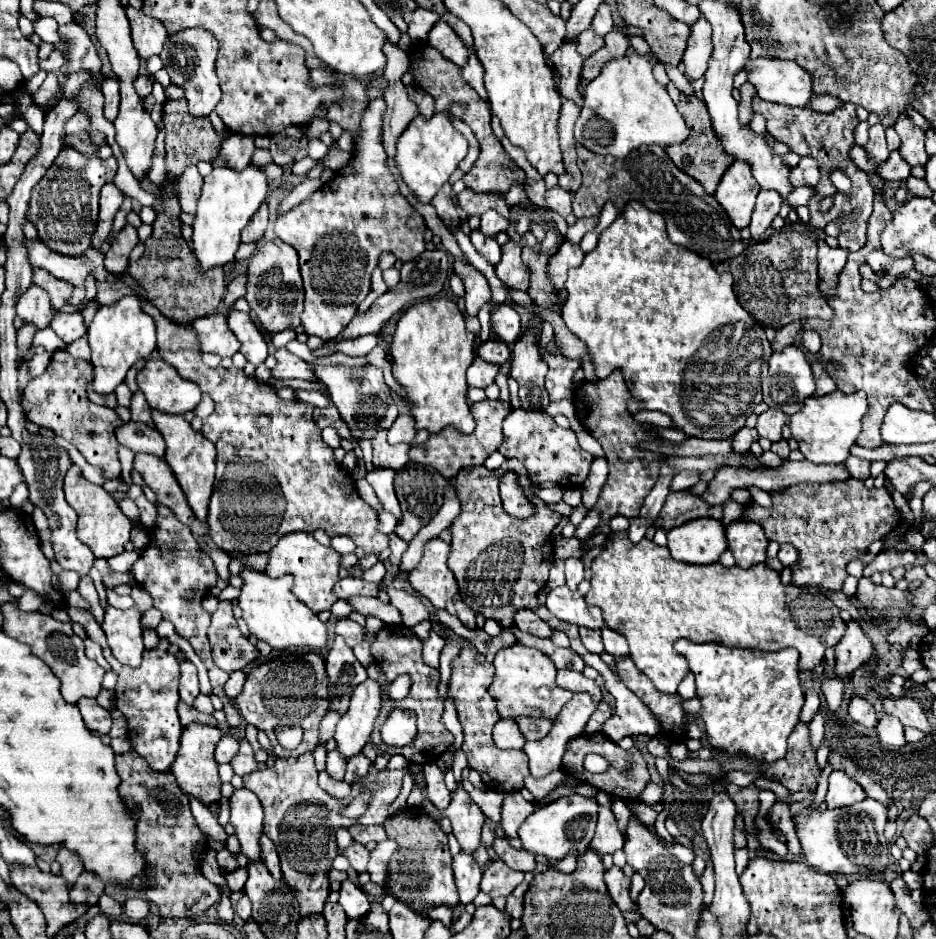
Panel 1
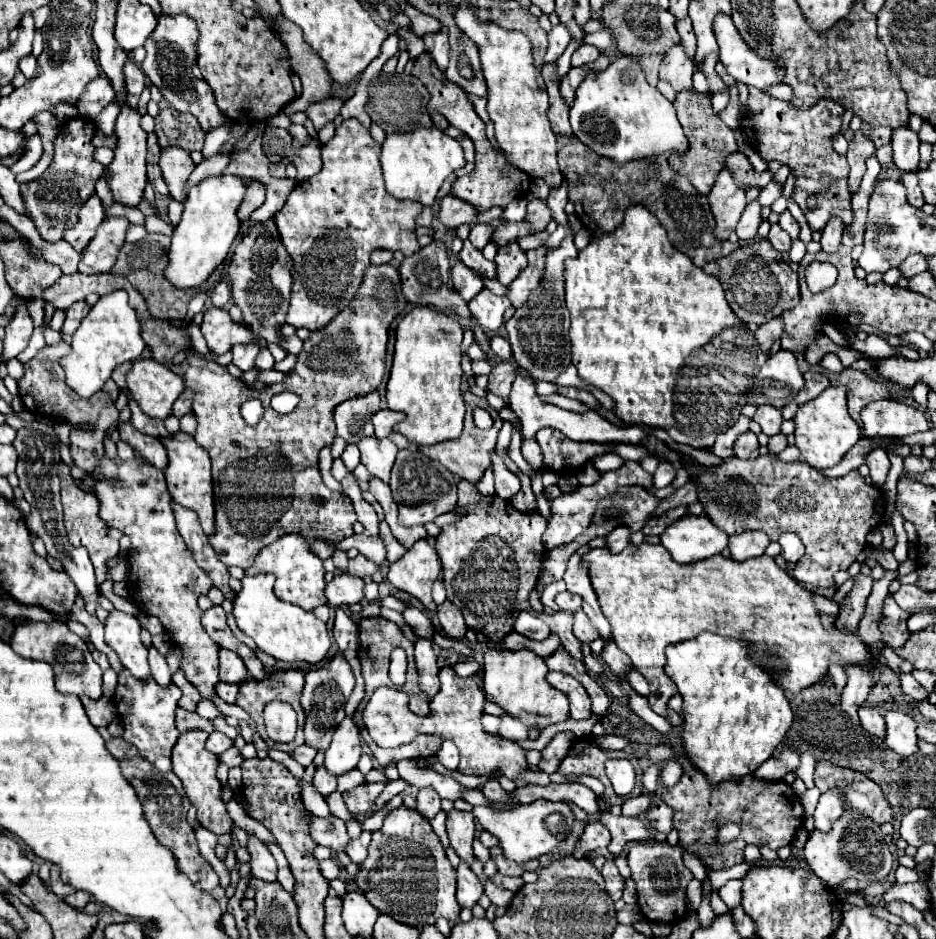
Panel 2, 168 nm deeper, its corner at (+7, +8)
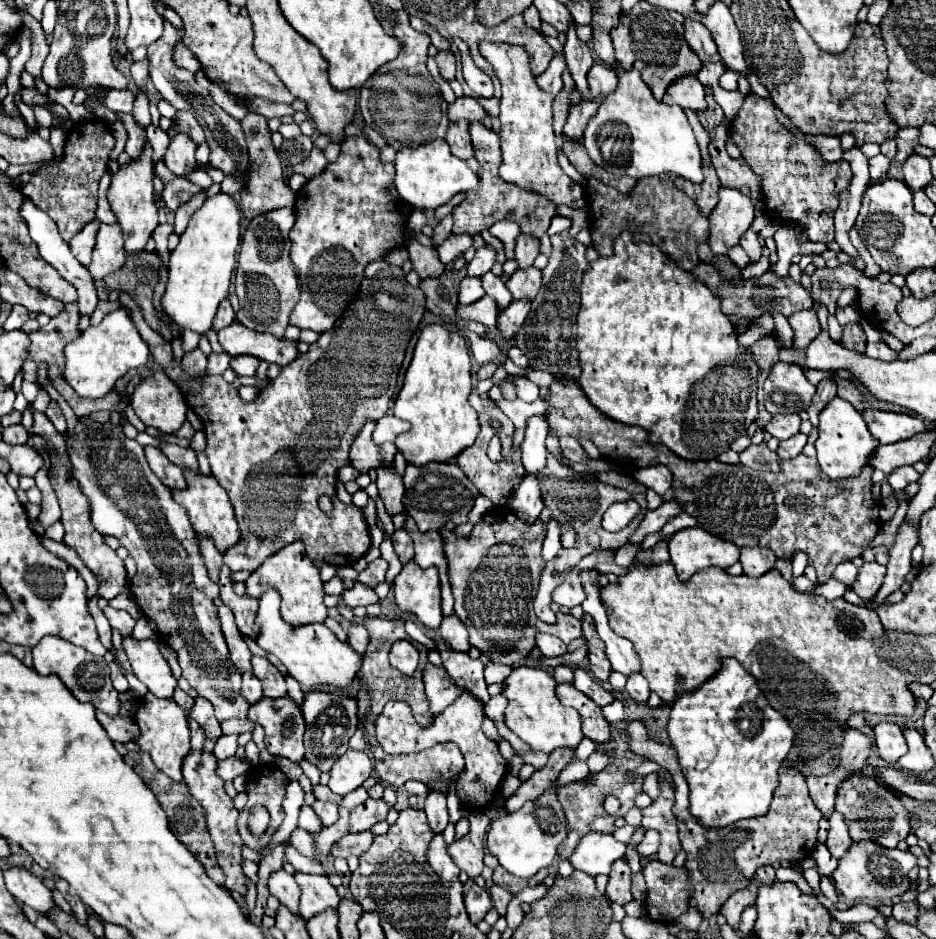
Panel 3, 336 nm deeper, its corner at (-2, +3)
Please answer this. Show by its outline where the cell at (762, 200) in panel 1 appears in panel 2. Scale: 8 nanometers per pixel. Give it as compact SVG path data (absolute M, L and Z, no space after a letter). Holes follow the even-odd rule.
M753 201L753 203L747 205L747 209L741 215L739 225L735 229L739 241L751 241L751 239L755 239L759 223L761 223L761 205L759 205L759 201Z

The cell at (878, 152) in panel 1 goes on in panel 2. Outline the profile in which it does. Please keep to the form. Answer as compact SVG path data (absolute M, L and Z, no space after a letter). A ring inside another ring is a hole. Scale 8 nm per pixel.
M861 131L855 133L853 141L849 143L849 151L847 151L847 161L849 161L849 179L851 179L851 187L849 187L849 193L853 195L861 183L861 177L865 173L865 159L869 155L875 153L875 145L869 137L865 137Z

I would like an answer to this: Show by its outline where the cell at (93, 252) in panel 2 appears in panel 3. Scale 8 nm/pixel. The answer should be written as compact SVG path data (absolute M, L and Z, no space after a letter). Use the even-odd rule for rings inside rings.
M102 224L96 236L96 246L92 252L92 262L88 266L88 272L94 280L106 278L108 274L116 272L122 262L126 260L124 250L124 238L118 224Z

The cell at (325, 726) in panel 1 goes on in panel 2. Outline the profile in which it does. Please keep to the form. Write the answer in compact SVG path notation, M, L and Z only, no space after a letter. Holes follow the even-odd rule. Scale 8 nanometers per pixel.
M301 745L301 747L297 747L297 749L295 749L291 755L293 755L293 759L295 759L299 765L303 765L303 767L309 767L309 765L313 763L313 759L315 759L317 751L315 751L313 747Z

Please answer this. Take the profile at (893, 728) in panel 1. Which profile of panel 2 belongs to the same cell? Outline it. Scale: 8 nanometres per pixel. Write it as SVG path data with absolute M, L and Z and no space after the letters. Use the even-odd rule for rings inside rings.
M887 711L885 715L887 723L887 735L885 745L895 751L901 757L911 757L919 751L917 739L915 739L915 727L917 723L903 711Z

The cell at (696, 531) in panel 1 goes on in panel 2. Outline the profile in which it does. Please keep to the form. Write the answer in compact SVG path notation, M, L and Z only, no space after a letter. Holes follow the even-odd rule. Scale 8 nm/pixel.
M685 515L673 521L661 535L661 545L671 553L673 561L689 565L721 553L729 535L717 529L705 515Z

